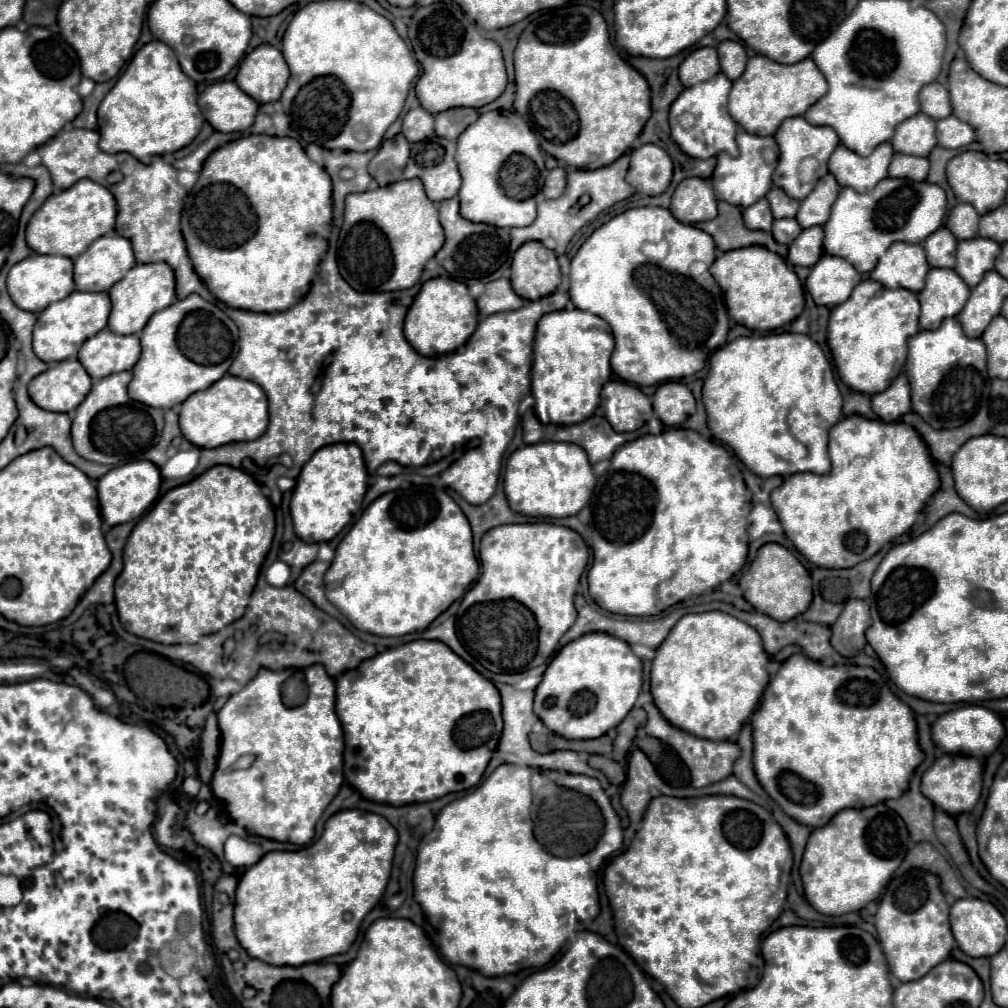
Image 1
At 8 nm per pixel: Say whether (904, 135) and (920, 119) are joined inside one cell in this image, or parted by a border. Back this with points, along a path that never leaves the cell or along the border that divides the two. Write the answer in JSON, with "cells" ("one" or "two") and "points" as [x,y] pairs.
{"cells":"one","points":[[912,127]]}

